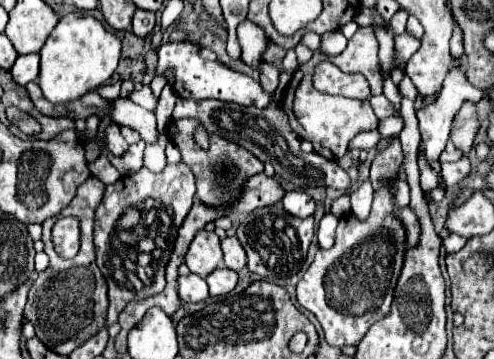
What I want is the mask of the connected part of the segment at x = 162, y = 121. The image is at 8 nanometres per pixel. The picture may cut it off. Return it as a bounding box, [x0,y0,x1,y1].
[154,69,178,133]

